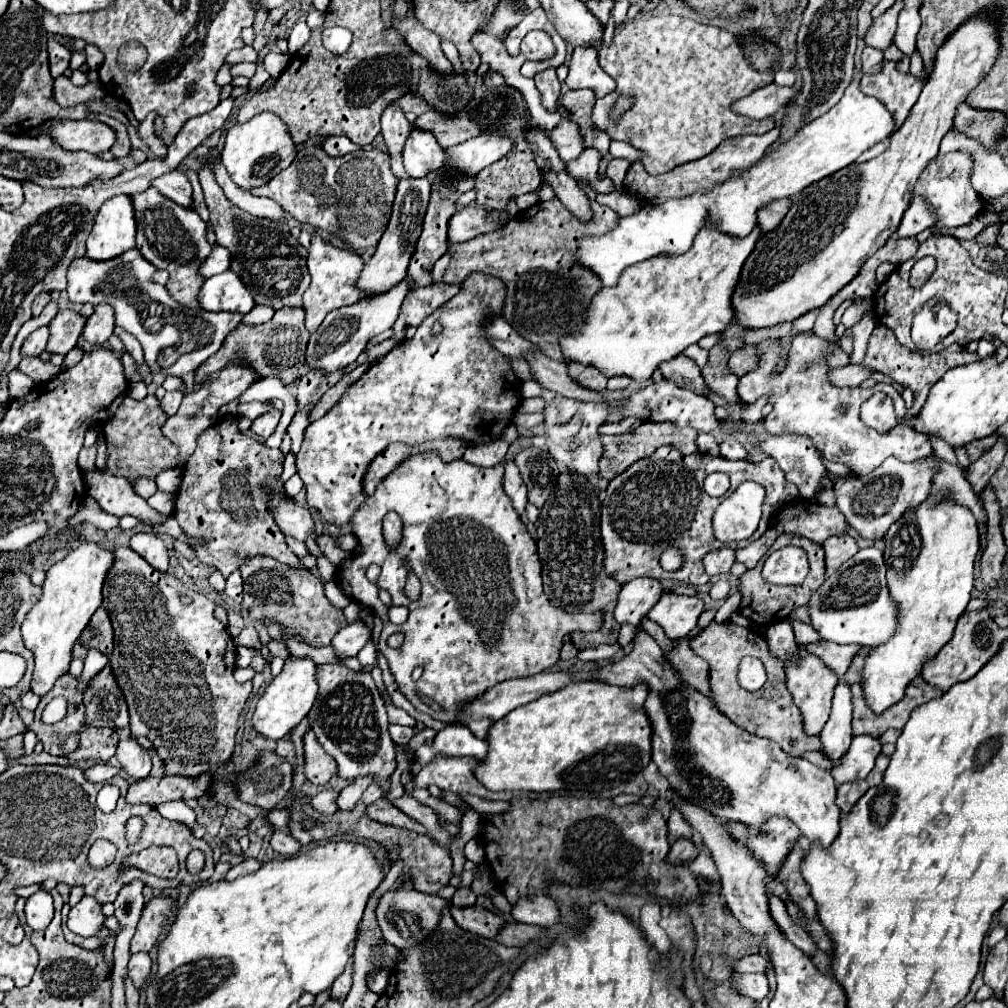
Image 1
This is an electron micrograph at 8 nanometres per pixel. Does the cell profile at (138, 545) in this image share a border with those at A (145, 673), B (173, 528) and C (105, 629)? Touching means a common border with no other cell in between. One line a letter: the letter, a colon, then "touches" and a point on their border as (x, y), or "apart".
A: touches (147, 561)
B: touches (154, 533)
C: apart

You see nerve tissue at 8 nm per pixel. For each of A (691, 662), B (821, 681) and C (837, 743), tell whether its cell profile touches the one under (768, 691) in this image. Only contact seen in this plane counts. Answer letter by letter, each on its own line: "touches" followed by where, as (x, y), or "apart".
A: touches (708, 669)
B: touches (795, 703)
C: touches (822, 742)

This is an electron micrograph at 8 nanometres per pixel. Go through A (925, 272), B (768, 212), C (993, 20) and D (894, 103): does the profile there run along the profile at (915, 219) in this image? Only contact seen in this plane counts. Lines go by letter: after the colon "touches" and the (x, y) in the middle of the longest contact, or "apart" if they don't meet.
A: apart
B: apart
C: touches (902, 215)
D: apart

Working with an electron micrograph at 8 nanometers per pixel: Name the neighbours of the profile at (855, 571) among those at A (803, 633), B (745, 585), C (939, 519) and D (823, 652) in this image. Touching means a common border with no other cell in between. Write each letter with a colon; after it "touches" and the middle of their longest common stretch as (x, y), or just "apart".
A: touches (817, 631)
B: touches (814, 590)
C: touches (892, 599)
D: touches (841, 643)

